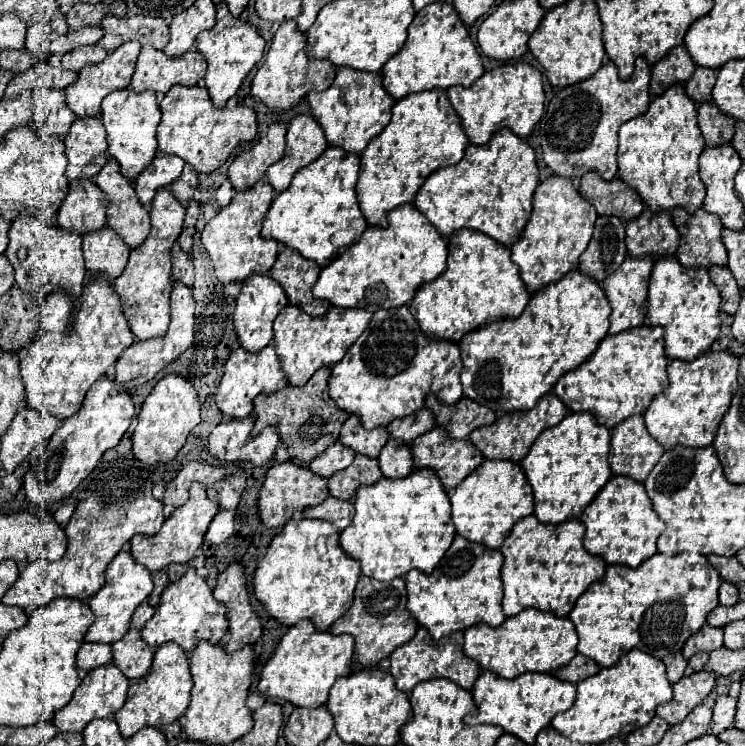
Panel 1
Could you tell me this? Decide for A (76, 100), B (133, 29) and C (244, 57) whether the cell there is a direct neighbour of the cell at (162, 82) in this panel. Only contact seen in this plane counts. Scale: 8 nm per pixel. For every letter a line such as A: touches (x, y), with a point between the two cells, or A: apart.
A: touches (135, 64)
B: touches (152, 46)
C: touches (204, 60)

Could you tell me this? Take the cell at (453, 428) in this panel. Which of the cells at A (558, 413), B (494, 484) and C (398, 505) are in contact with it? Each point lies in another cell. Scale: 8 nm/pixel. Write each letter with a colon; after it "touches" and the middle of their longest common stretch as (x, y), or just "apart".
A: touches (481, 426)
B: apart
C: apart

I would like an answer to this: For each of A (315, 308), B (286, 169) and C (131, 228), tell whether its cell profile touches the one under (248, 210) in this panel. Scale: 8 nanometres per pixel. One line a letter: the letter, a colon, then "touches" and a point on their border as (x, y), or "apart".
A: touches (273, 262)
B: touches (270, 185)
C: apart

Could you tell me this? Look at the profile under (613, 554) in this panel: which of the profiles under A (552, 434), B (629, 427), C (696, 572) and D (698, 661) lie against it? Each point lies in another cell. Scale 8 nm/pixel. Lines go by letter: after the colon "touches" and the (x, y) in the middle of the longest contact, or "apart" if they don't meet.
A: touches (595, 496)
B: touches (629, 477)
C: touches (630, 565)
D: apart

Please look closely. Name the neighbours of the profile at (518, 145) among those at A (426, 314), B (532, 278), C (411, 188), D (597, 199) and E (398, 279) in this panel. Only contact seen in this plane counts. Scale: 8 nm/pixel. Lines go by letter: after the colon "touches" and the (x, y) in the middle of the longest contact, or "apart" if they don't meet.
A: touches (481, 233)
B: touches (528, 217)
C: touches (437, 170)
D: apart
E: touches (429, 220)

